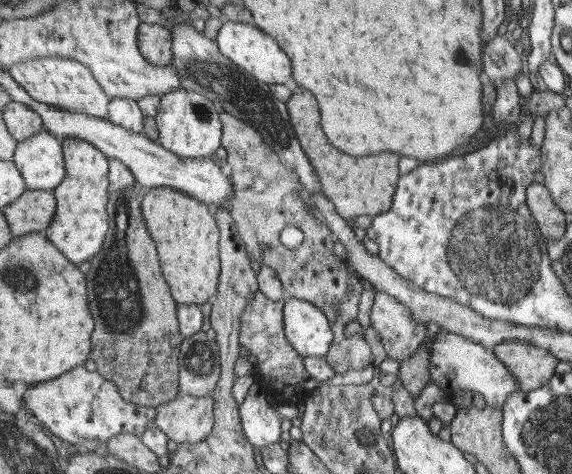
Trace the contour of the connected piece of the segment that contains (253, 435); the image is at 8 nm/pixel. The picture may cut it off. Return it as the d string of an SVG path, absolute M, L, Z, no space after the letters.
M258 387L251 390L240 408L245 434L254 446L264 449L281 440L282 417Z

